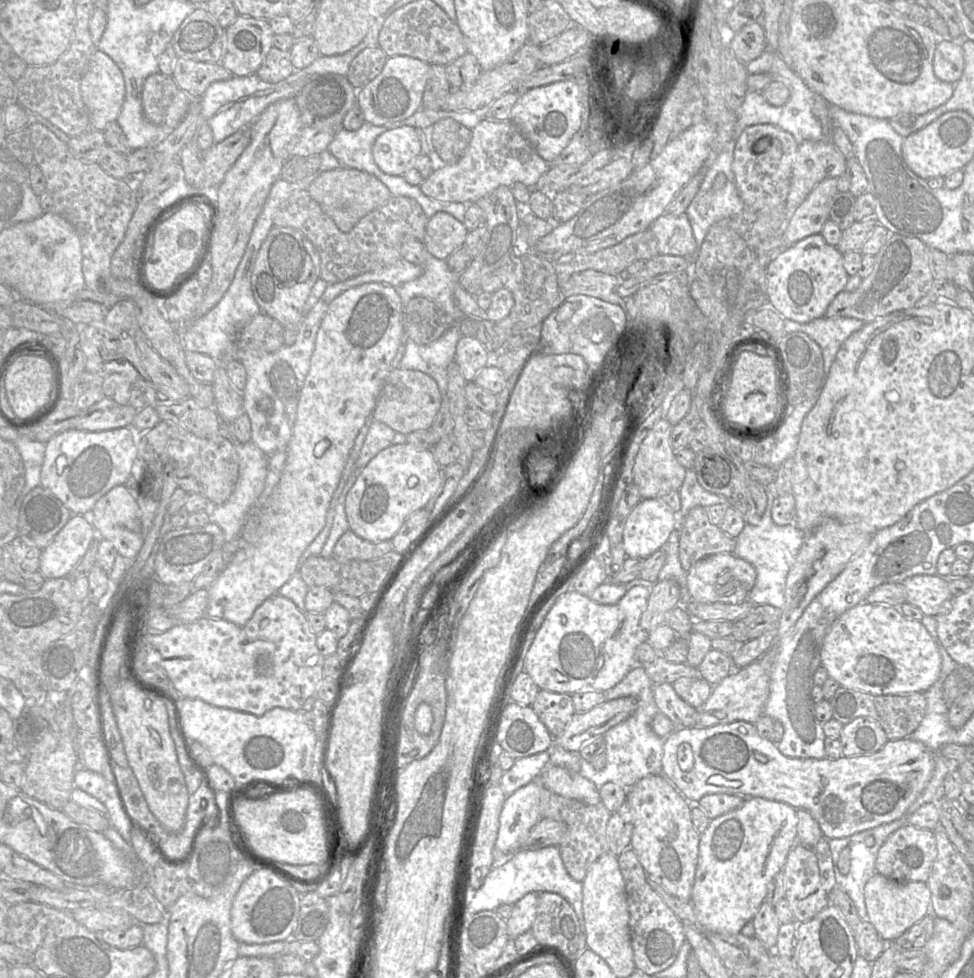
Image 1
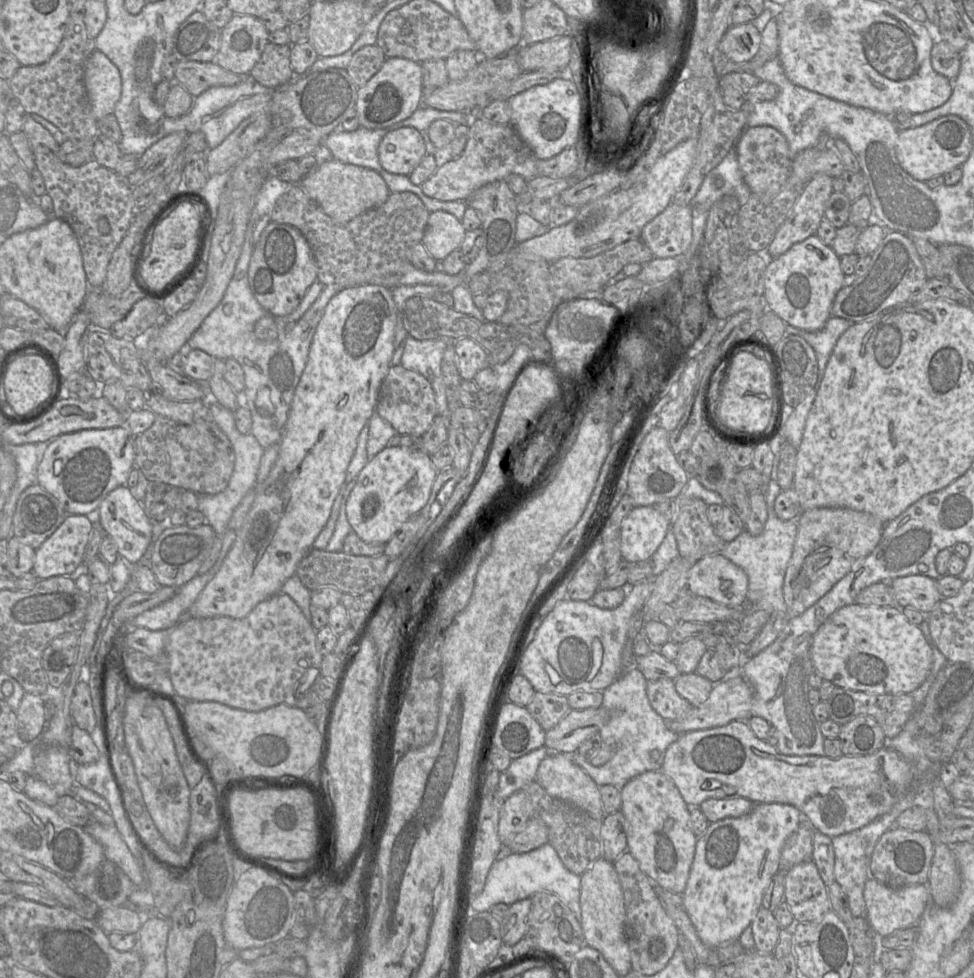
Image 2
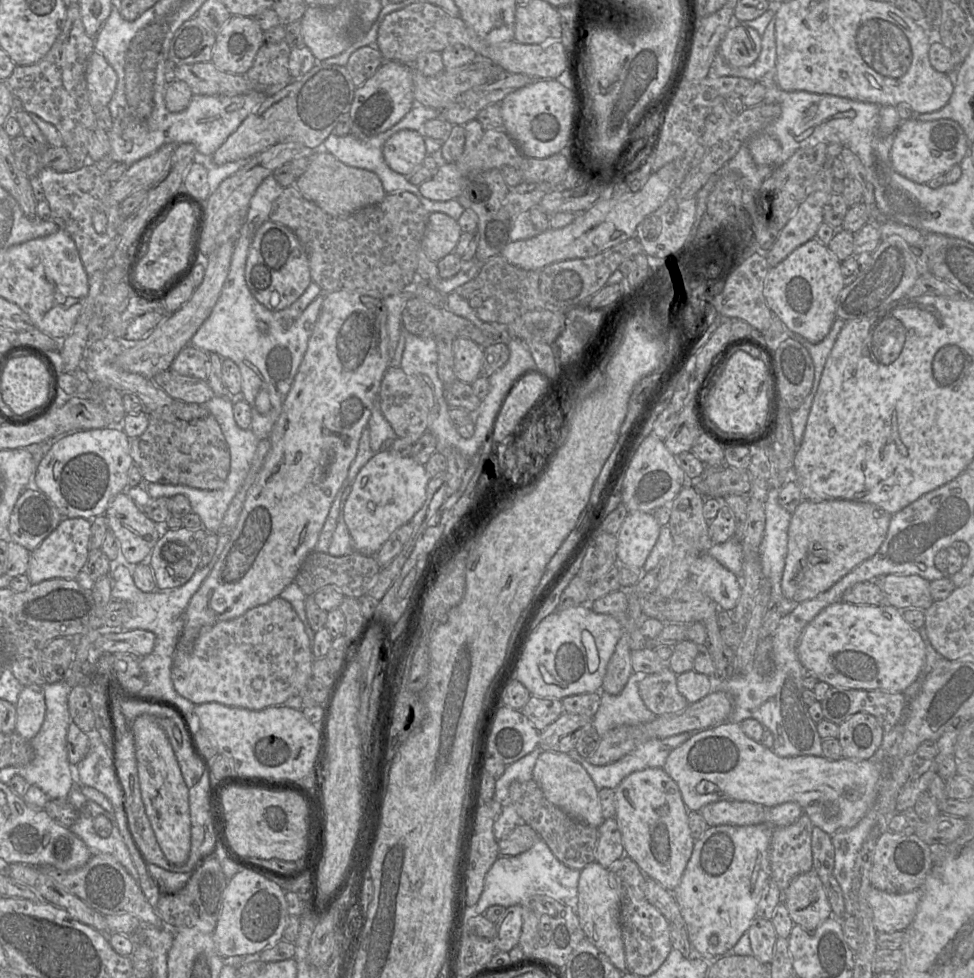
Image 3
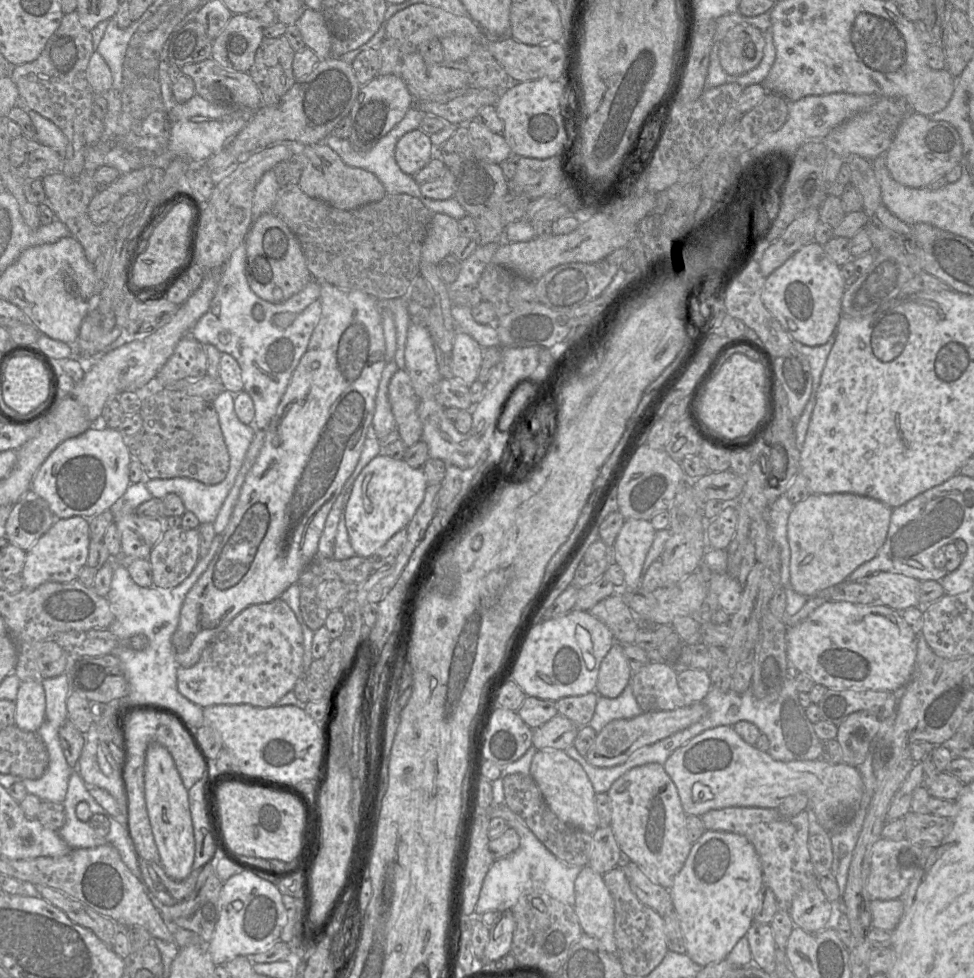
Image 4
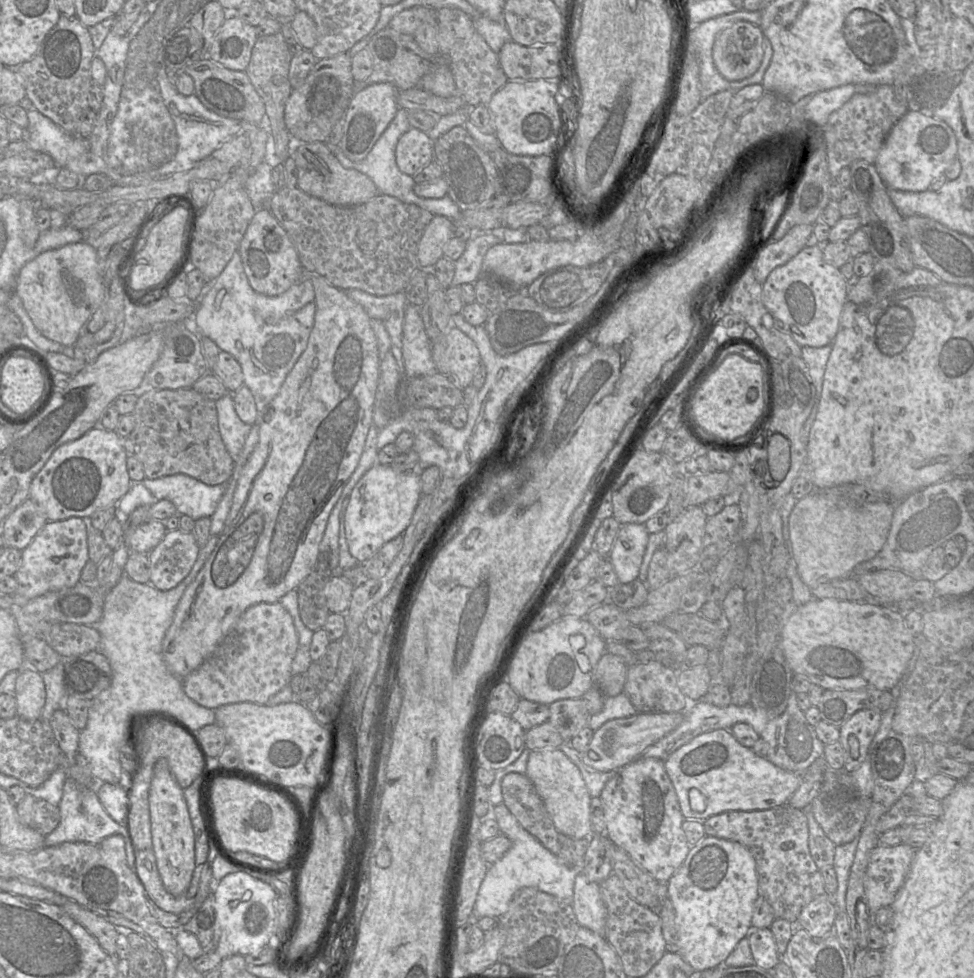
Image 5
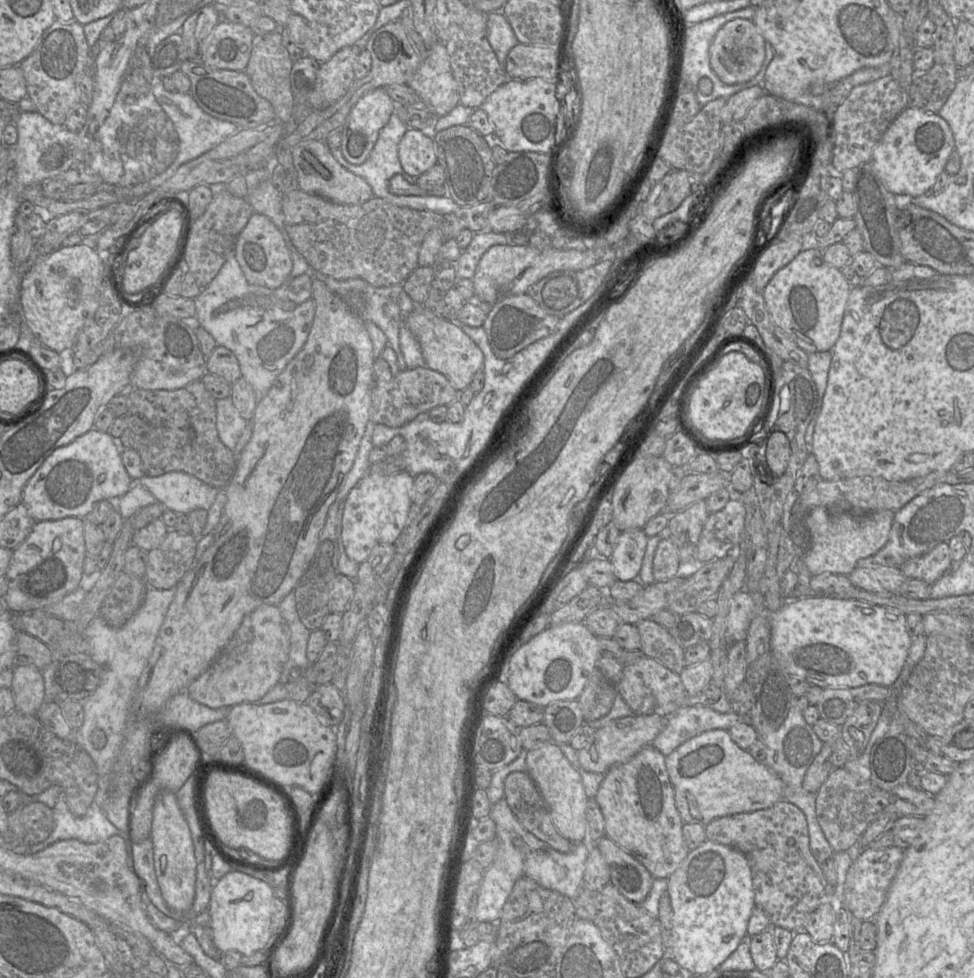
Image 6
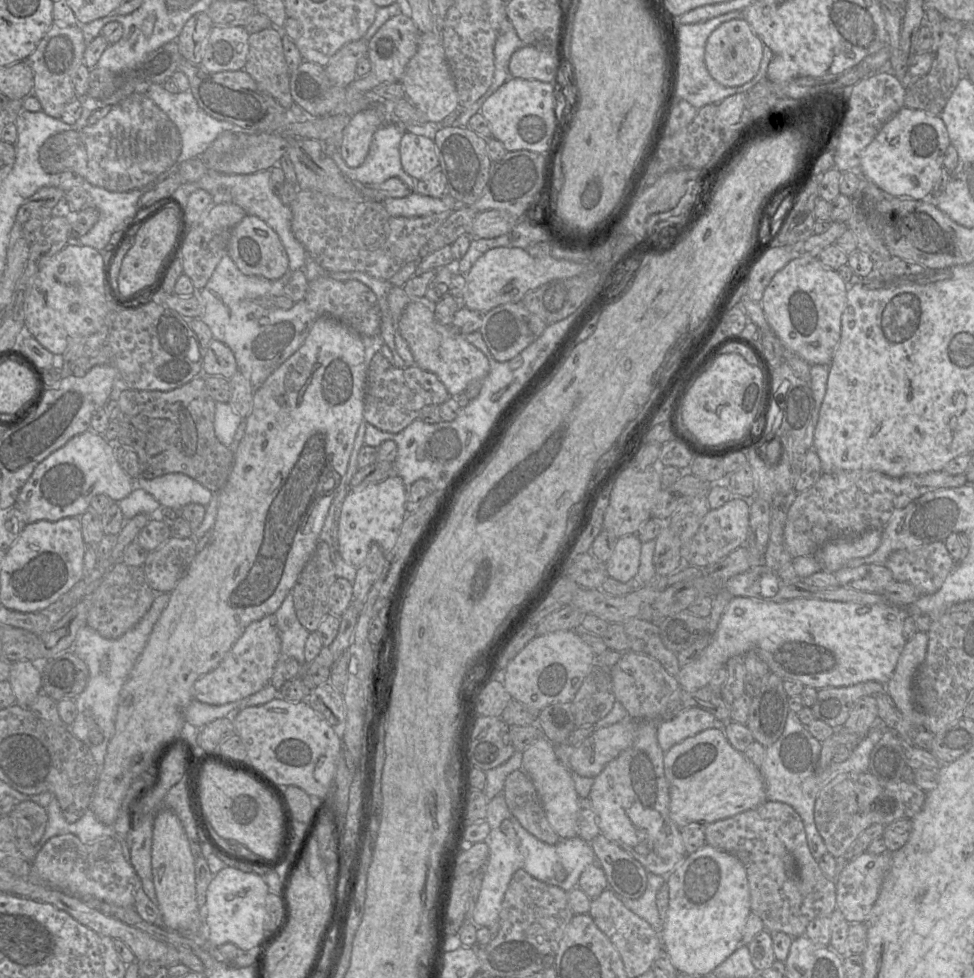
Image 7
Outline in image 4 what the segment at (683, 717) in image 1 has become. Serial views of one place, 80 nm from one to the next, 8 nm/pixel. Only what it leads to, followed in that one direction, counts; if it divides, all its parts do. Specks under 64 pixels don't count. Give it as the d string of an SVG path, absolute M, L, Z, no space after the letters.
M668 662L648 663L639 670L632 672L632 677L628 684L631 684L633 695L644 713L672 711L691 703L680 690L677 675L676 669Z

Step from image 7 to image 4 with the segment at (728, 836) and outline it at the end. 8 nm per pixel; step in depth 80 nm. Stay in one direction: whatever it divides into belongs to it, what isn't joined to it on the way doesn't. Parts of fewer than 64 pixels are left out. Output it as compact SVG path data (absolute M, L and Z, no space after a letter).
M728 807L710 810L701 819L706 830L723 831L746 837L755 847L760 858L763 885L769 887L775 894L778 910L788 911L794 898L803 890L814 890L819 887L819 875L811 861L808 849L810 810L805 810L794 817L783 816L778 809L757 807Z

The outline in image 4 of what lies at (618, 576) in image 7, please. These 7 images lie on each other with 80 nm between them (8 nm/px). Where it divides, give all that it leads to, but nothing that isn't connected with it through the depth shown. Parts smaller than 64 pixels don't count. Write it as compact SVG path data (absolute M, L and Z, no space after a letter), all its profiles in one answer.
M625 519L614 544L614 562L623 571L626 587L641 586L641 573L656 530L650 520Z

